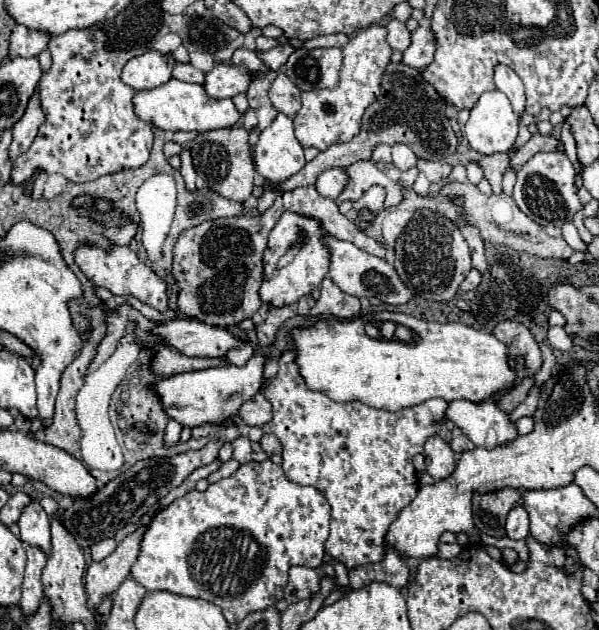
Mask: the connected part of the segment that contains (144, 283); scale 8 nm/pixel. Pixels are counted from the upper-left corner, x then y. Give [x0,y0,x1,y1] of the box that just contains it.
[75,246,169,313]

